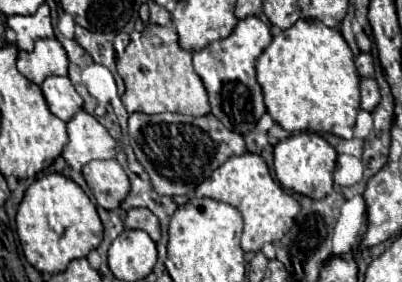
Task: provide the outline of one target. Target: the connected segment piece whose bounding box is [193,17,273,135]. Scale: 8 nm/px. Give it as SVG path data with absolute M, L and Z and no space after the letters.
M247 17L237 23L237 27L227 39L213 41L205 49L193 53L193 67L207 89L211 113L225 127L229 127L229 131L237 131L245 135L253 131L261 115L265 115L261 87L255 79L255 63L257 57L263 53L263 49L271 43L271 39L273 37L269 33L269 27L261 19Z

